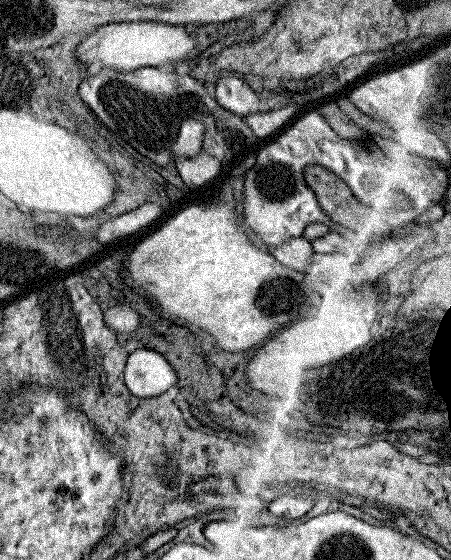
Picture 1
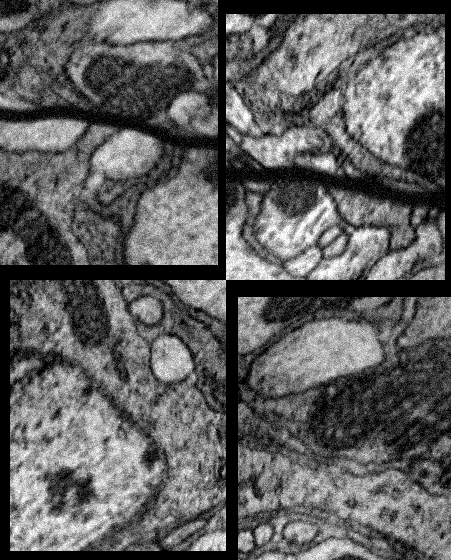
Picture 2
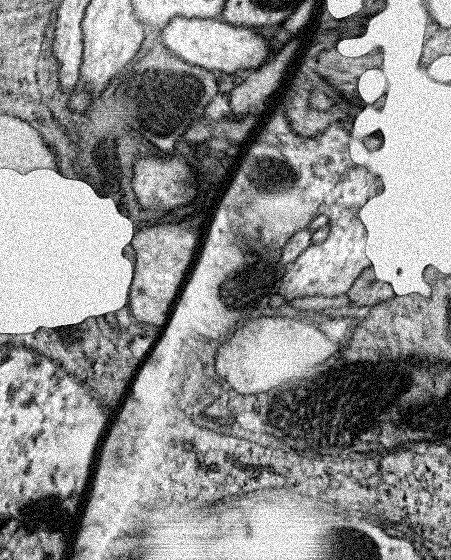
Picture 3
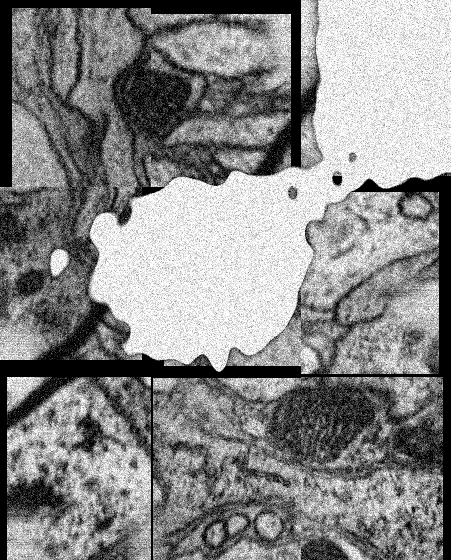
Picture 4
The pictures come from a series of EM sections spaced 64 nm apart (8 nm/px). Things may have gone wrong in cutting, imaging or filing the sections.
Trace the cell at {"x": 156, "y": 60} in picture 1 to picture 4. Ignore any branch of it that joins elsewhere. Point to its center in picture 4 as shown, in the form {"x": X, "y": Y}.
{"x": 229, "y": 51}

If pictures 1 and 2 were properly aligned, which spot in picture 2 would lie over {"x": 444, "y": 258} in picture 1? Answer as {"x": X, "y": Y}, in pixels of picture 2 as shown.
{"x": 440, "y": 267}

